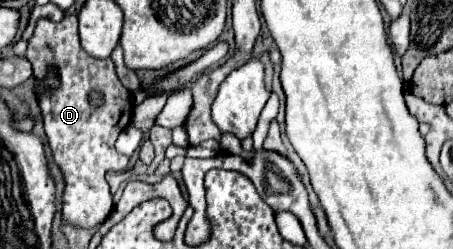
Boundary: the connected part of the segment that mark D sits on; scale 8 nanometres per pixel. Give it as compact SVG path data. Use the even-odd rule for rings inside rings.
M64 16L60 22L40 18L32 38L28 40L26 58L34 66L34 76L44 76L48 64L56 64L60 68L60 92L48 100L48 106L40 102L40 108L44 114L44 128L54 162L64 176L62 222L76 228L96 228L112 212L112 194L104 176L108 170L122 172L128 164L128 156L118 154L114 142L132 118L130 90L124 88L118 80L112 60L88 58L80 46L76 16ZM90 62L98 62L96 72L90 72ZM92 90L102 94L102 104L94 106L90 102Z

